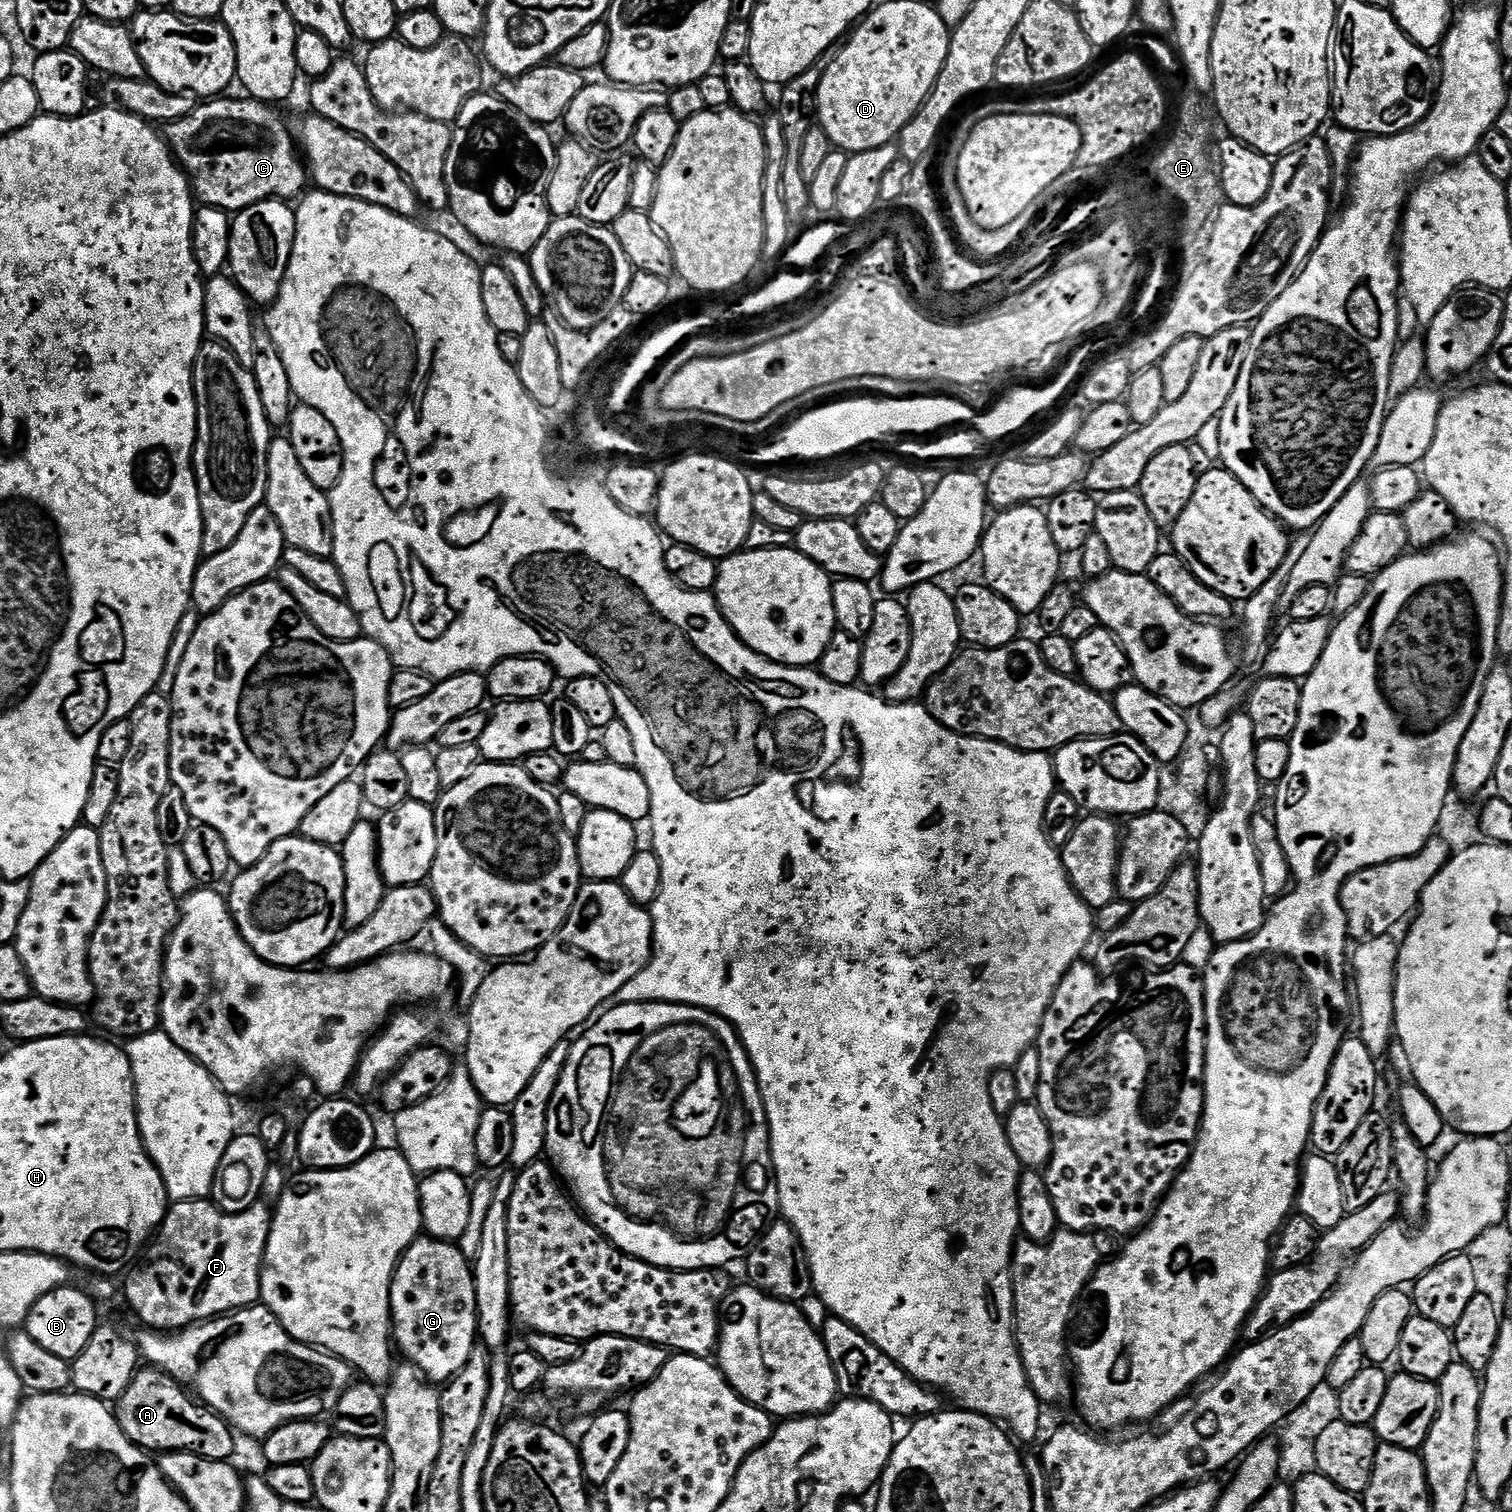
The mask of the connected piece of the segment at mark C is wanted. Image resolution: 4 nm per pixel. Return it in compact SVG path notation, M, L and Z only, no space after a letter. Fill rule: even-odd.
M212 98L197 103L191 114L166 128L166 139L178 157L179 167L188 173L195 199L201 205L222 208L229 214L241 212L263 200L295 201L309 187L310 173L298 151L293 129L292 132L288 129L287 122L272 109L275 107L271 103L251 98L228 99Z

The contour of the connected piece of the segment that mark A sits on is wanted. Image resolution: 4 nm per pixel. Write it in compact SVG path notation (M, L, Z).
M141 1367L121 1394L114 1411L117 1422L133 1444L149 1453L193 1452L211 1460L233 1459L237 1437L228 1421L193 1399L173 1376L168 1376L161 1368Z

